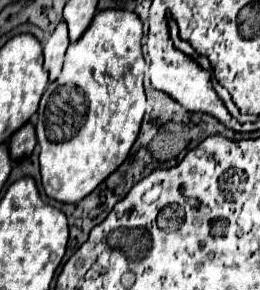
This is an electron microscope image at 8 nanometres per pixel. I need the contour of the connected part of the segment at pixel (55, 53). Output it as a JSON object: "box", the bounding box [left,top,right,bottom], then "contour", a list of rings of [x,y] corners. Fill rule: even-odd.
{"box":[44,20,70,80],"contour":[[[62,20],[56,26],[56,30],[52,32],[52,36],[48,38],[48,42],[44,44],[44,66],[50,72],[50,80],[56,80],[60,74],[60,70],[64,66],[64,54],[66,54],[68,44],[70,44],[68,26]]]}

